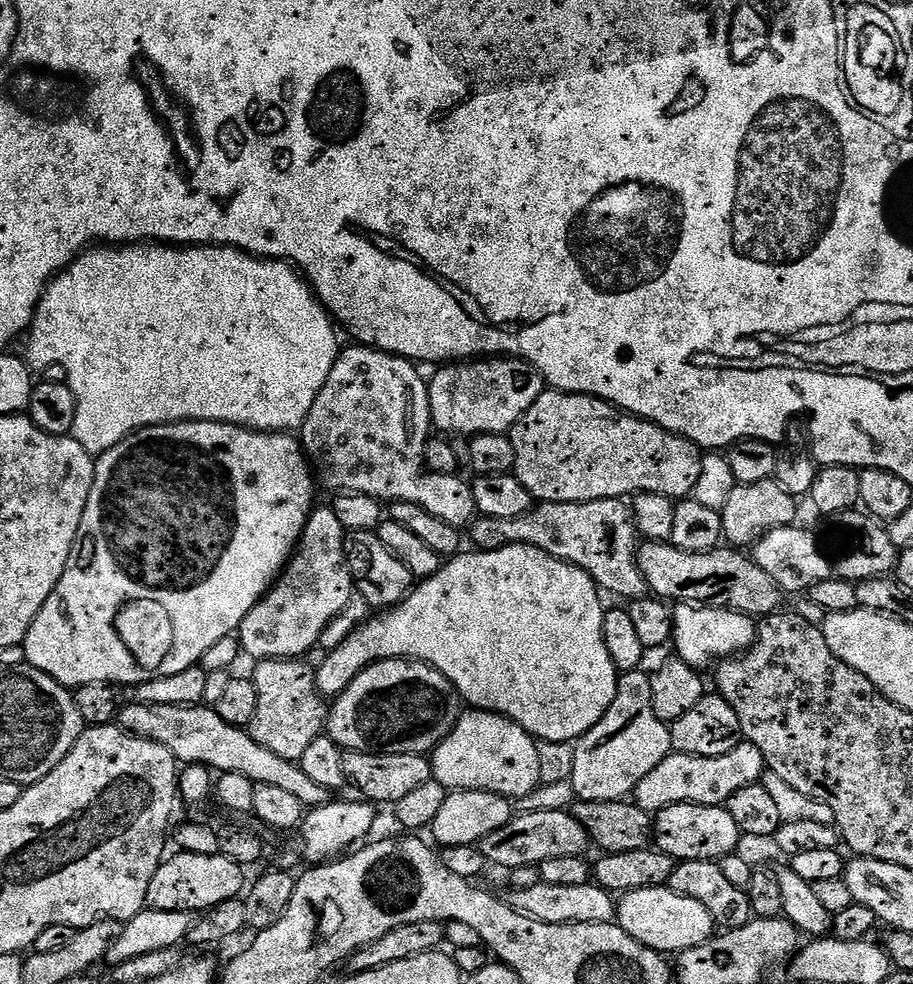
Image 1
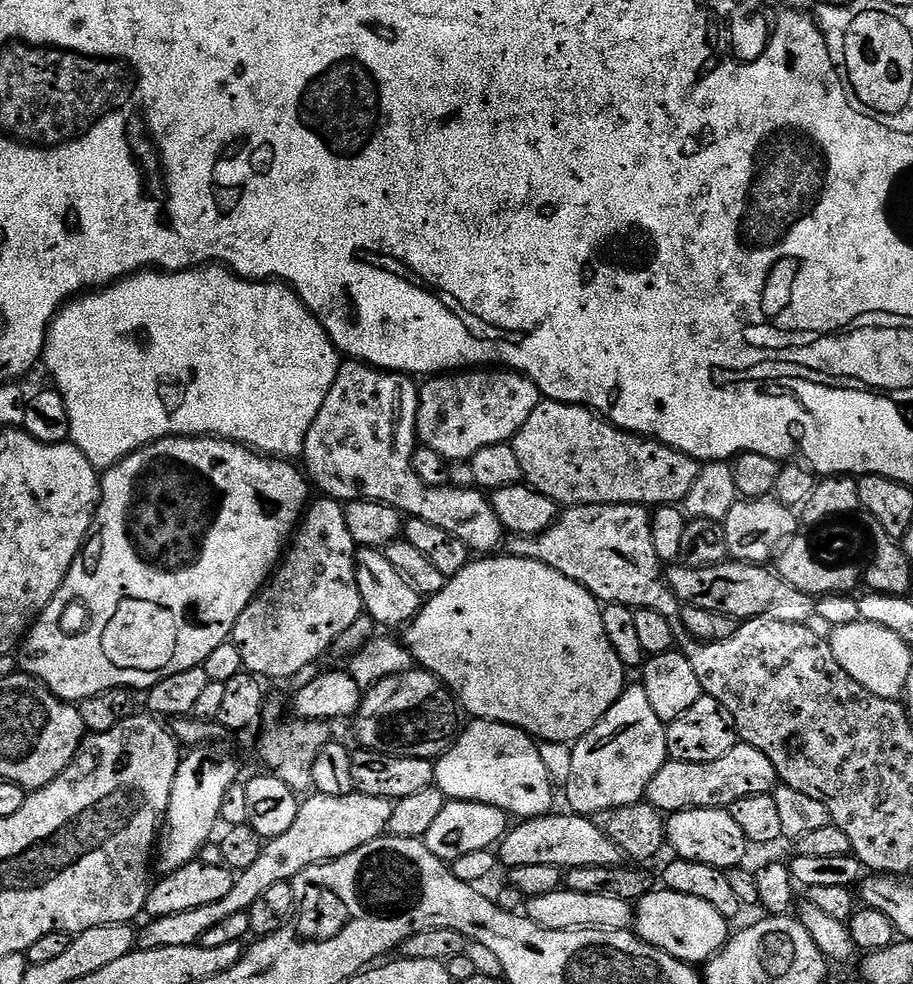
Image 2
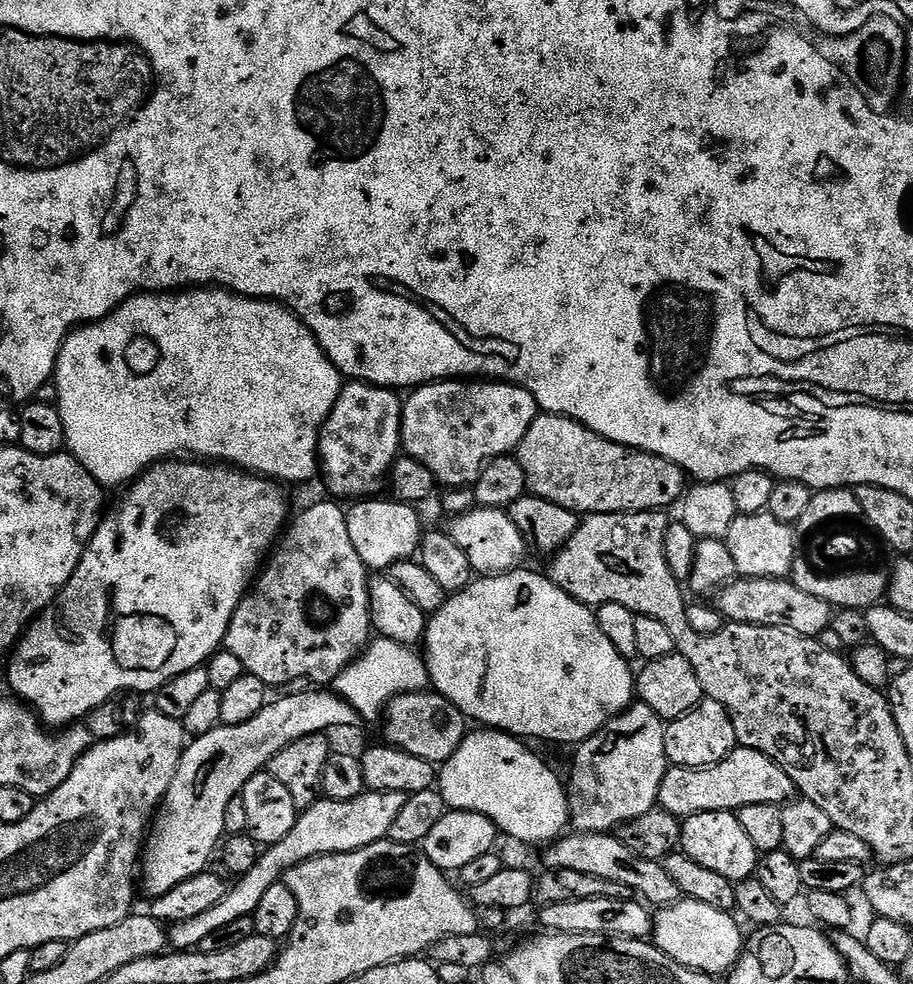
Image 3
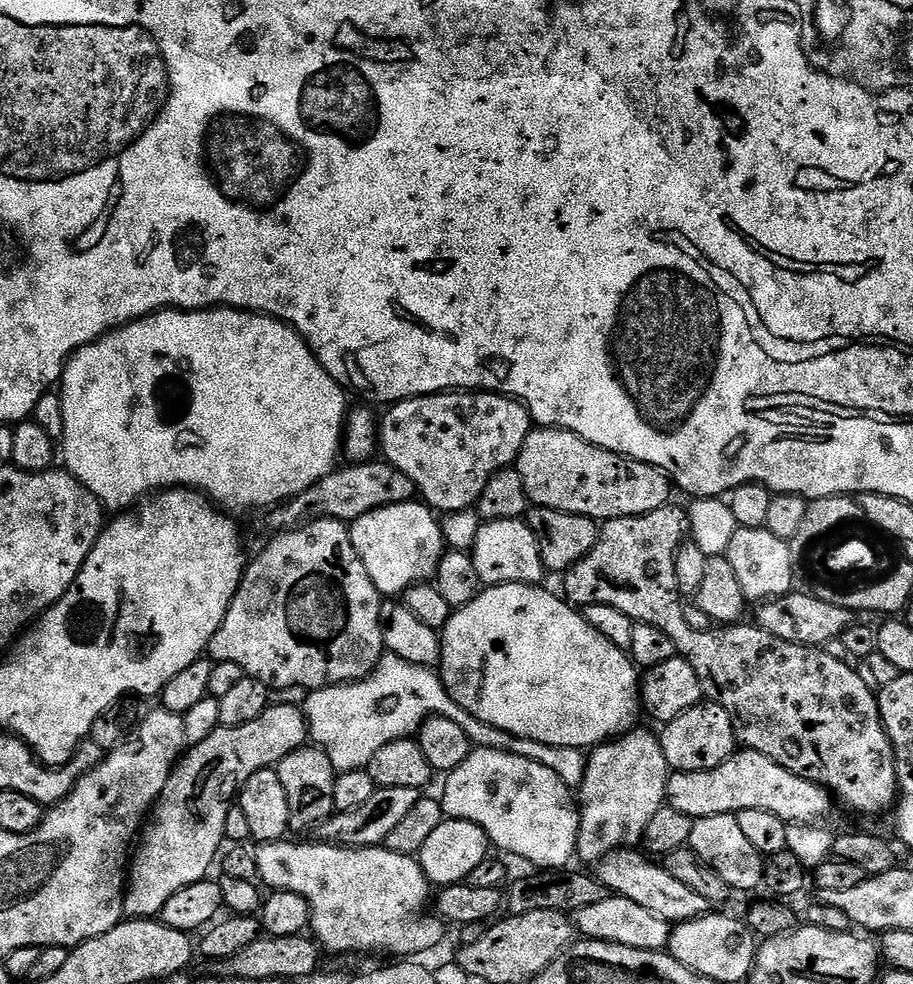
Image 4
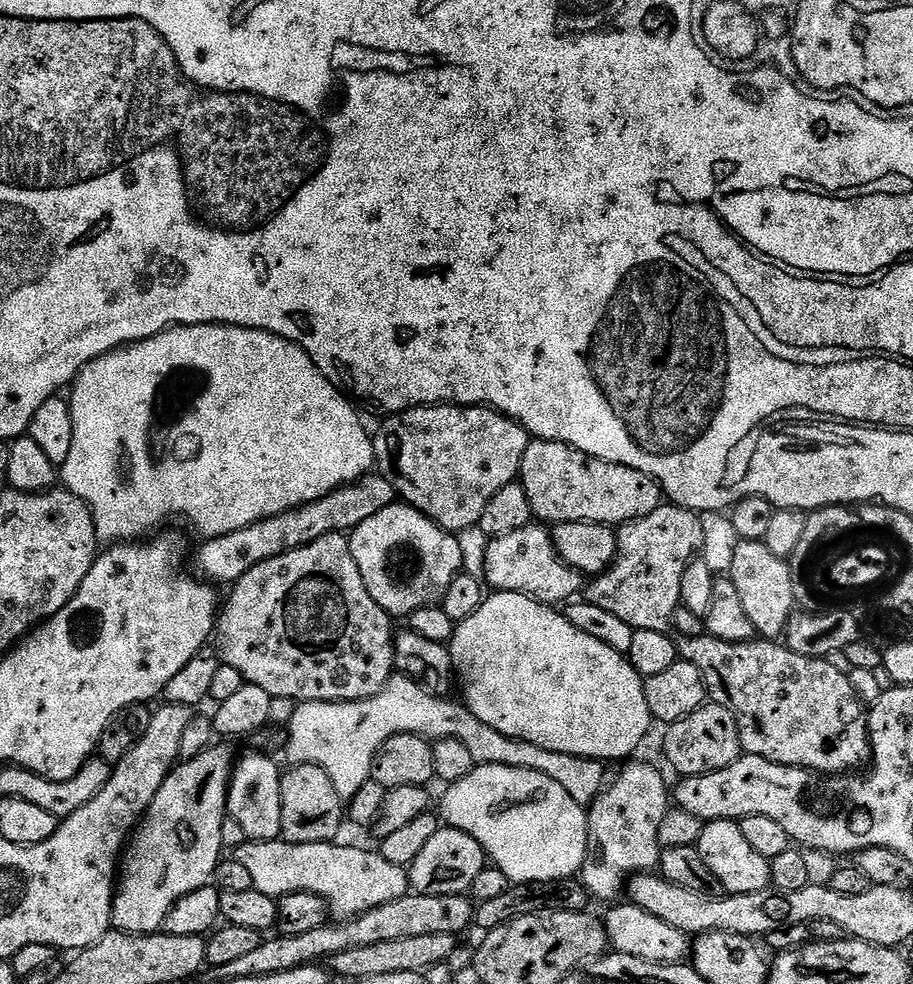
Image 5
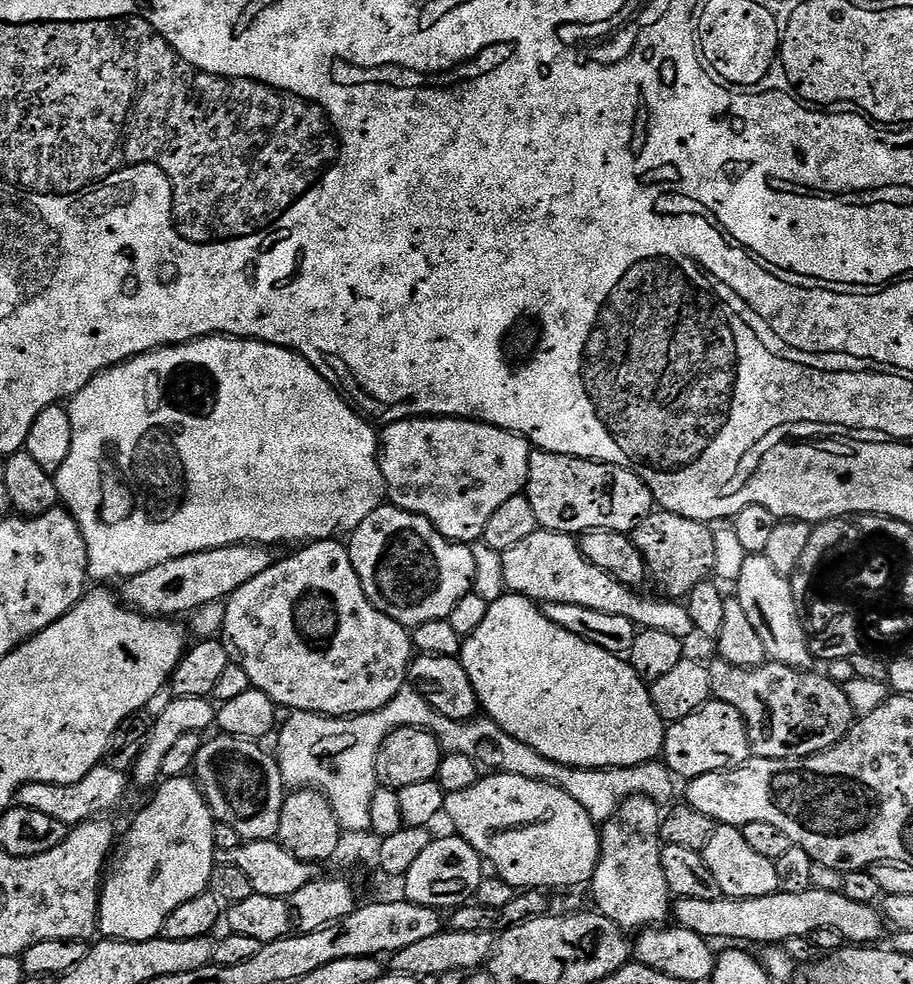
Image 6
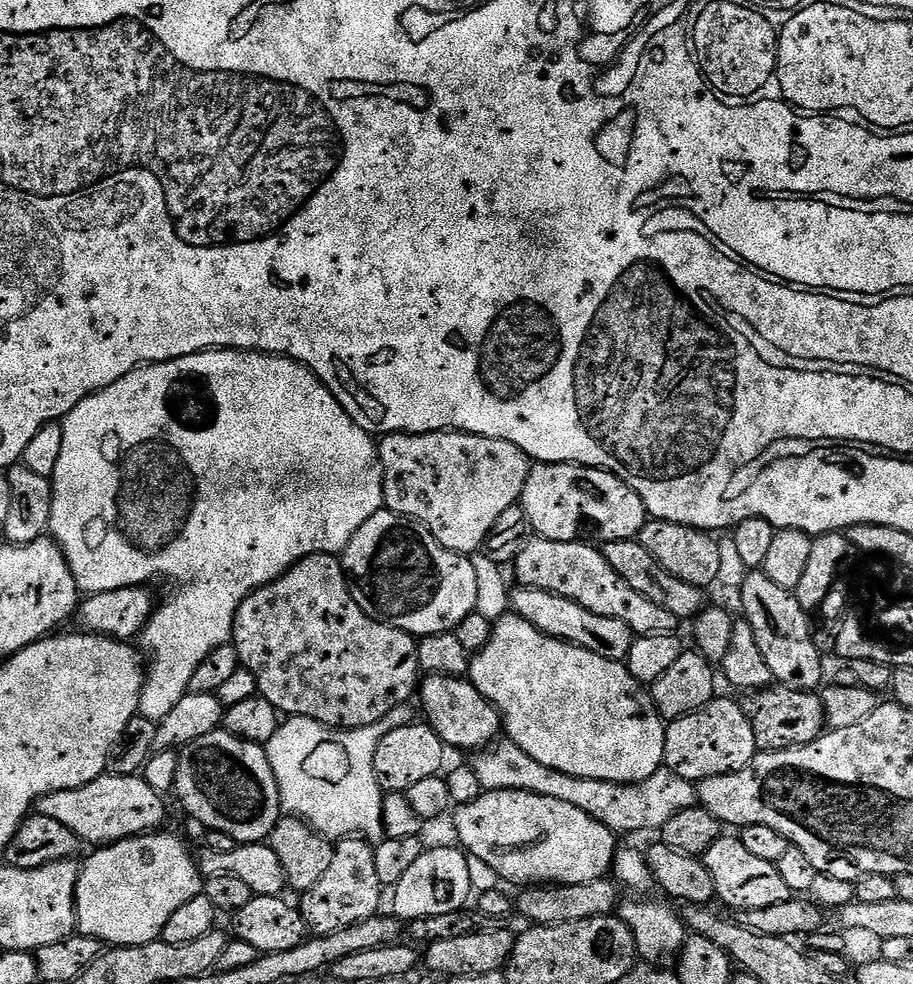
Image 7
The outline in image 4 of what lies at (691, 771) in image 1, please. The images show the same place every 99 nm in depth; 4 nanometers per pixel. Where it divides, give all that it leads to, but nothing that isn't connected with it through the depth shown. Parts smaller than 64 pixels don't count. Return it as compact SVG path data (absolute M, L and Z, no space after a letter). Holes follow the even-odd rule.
M737 750L722 766L714 766L714 770L672 772L668 778L666 804L691 820L714 818L714 814L735 816L742 810L770 810L770 814L778 814L778 818L789 825L816 826L831 814L834 797L827 788L778 766L778 762L766 758L766 754Z

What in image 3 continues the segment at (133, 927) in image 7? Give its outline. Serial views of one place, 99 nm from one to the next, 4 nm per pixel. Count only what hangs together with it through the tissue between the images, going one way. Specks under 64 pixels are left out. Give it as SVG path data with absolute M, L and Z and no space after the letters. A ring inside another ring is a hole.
M312 690L316 692L292 692L289 696L269 699L250 722L242 722L242 726L226 726L220 724L208 733L195 737L185 747L178 770L174 774L174 782L170 782L170 790L154 817L154 823L146 836L146 843L142 849L142 892L148 898L155 898L167 894L178 886L178 882L186 882L186 878L194 878L199 872L205 871L214 859L212 851L219 849L224 836L224 819L226 806L235 796L241 795L254 774L265 771L269 762L290 742L298 742L298 738L319 736L331 733L331 728L361 727L360 713L347 704L331 690Z

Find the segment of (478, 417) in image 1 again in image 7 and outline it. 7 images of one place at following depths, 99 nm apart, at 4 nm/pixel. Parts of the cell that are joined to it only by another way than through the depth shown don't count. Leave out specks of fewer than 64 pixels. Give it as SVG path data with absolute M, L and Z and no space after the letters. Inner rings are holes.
M449 430L446 432L393 432L385 435L378 444L378 463L384 475L384 508L387 511L397 512L400 516L409 516L410 519L424 524L426 530L430 530L430 534L434 534L434 538L438 538L438 542L442 546L446 546L446 550L454 550L461 554L473 554L479 553L483 549L484 539L490 534L490 526L494 526L494 522L498 522L498 517L505 510L510 510L510 506L517 504L520 495L524 493L530 458L521 448L505 440L472 436L469 432Z

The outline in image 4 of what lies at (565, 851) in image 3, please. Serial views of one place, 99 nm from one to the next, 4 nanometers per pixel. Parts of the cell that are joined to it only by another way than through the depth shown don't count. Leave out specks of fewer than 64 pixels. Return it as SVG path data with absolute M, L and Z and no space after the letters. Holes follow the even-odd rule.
M619 848L595 865L594 875L601 884L608 887L609 893L630 898L630 902L638 902L638 906L650 910L650 914L662 918L669 926L709 915L710 905L706 898L702 898L694 890L689 890L683 882L677 882L671 874L666 874L663 863L653 862L643 851L636 851L640 850Z

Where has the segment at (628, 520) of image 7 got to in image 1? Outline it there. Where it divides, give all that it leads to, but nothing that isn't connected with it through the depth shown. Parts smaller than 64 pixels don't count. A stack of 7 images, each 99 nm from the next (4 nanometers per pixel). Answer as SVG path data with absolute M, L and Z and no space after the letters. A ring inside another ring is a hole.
M545 390L538 398L538 402L534 402L534 406L530 406L530 410L526 410L524 418L512 427L510 435L514 446L515 476L520 479L522 486L526 486L526 490L530 490L533 501L550 504L581 504L582 502L594 502L595 500L618 500L635 497L642 492L662 494L679 502L695 493L698 478L702 474L702 462L705 458L705 453L694 442L676 436L673 432L667 432L664 428L651 424L649 420L642 419L641 416L632 416L629 412L622 412L619 408L613 408L612 405L596 396L578 396L570 392L555 390Z

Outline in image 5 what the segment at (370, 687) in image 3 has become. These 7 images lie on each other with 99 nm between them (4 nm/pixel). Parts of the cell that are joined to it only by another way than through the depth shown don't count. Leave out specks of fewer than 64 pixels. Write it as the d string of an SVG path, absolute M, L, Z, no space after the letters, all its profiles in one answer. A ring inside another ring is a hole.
M393 674L388 680L388 685L380 691L376 696L371 696L365 700L355 700L354 702L306 702L305 704L297 703L296 708L292 712L292 717L288 720L288 761L289 765L293 764L309 764L310 766L322 766L322 770L326 770L326 774L330 774L330 782L334 782L334 786L338 790L338 794L345 798L351 798L354 794L358 794L358 790L362 790L362 786L371 780L372 778L372 763L374 758L378 754L378 750L383 746L390 738L394 738L394 734L414 734L415 736L423 736L425 740L429 742L435 742L437 740L460 740L462 746L466 746L466 750L470 750L470 754L474 754L477 764L497 764L498 766L518 766L519 768L525 768L526 770L538 770L542 774L546 774L550 778L554 778L554 782L558 782L566 789L566 794L570 794L570 798L574 798L574 802L585 806L591 806L594 801L600 796L600 793L604 791L606 785L610 780L610 772L608 776L609 765L603 760L591 760L590 758L578 758L577 756L571 756L570 754L558 754L554 750L542 750L542 746L534 746L530 742L522 742L518 738L510 738L506 734L498 734L498 730L494 730L494 726L486 726L486 722L482 722L482 718L474 718L474 714L470 709L465 708L463 703L457 702L456 704L452 700L444 700L443 695L429 692L423 684L411 680L408 676L401 676L399 674Z

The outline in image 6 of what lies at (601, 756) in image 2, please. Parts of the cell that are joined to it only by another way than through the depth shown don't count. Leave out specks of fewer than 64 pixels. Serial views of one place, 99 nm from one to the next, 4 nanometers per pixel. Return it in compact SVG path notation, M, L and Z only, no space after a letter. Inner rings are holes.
M631 796L600 828L600 857L590 881L595 911L625 930L660 926L669 919L674 897L666 886L660 857L662 808L649 796Z

